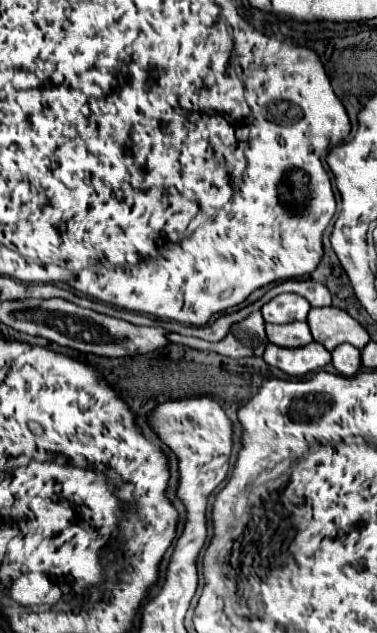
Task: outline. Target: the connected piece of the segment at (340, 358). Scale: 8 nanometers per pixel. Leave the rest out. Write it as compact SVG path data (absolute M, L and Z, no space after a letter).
M341 344L341 348L335 348L331 352L333 366L343 376L353 376L361 370L361 352L351 344Z

